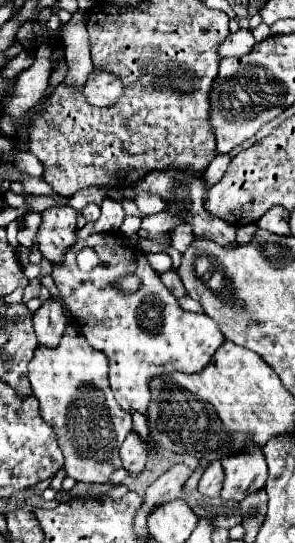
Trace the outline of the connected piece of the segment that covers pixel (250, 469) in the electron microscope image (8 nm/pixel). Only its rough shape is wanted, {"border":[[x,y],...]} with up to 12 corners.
{"border":[[261,448],[221,460],[221,498],[241,502],[263,490],[267,464]]}

